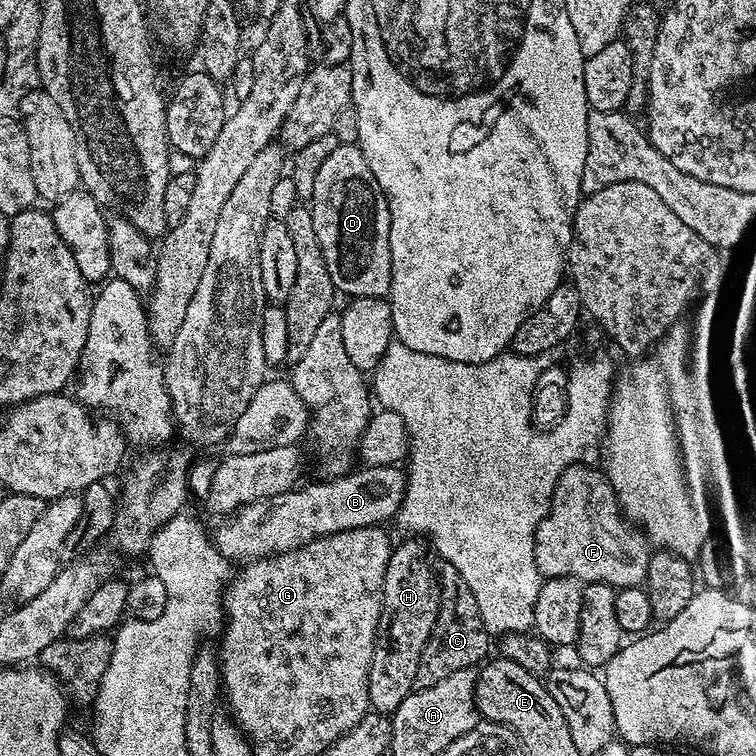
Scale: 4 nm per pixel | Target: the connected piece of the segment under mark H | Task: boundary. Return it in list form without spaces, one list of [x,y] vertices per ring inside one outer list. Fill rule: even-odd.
[[[416,536],[402,544],[397,543],[387,564],[386,582],[383,584],[383,610],[379,618],[379,630],[376,633],[375,652],[372,655],[370,678],[368,679],[368,701],[373,711],[391,715],[415,689],[418,664],[422,650],[437,624],[440,613],[440,580],[428,562],[430,550],[427,543]]]

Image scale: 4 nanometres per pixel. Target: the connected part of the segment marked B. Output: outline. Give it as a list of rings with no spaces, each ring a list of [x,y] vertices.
[[[392,465],[360,466],[347,474],[335,478],[326,478],[322,484],[308,484],[305,488],[296,486],[291,491],[284,492],[272,499],[254,501],[240,508],[231,518],[225,519],[224,524],[214,532],[216,549],[229,562],[251,562],[265,560],[277,552],[289,552],[302,544],[309,544],[320,536],[338,534],[355,528],[375,528],[383,525],[383,520],[391,521],[400,511],[404,495],[408,489],[408,478],[403,467]]]

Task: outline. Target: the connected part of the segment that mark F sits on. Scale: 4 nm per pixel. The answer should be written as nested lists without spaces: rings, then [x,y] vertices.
[[[571,464],[558,478],[556,489],[548,505],[548,513],[536,531],[534,538],[534,562],[541,577],[569,576],[586,584],[609,584],[614,589],[638,588],[648,576],[650,545],[643,532],[634,531],[616,500],[607,476],[599,467]]]

